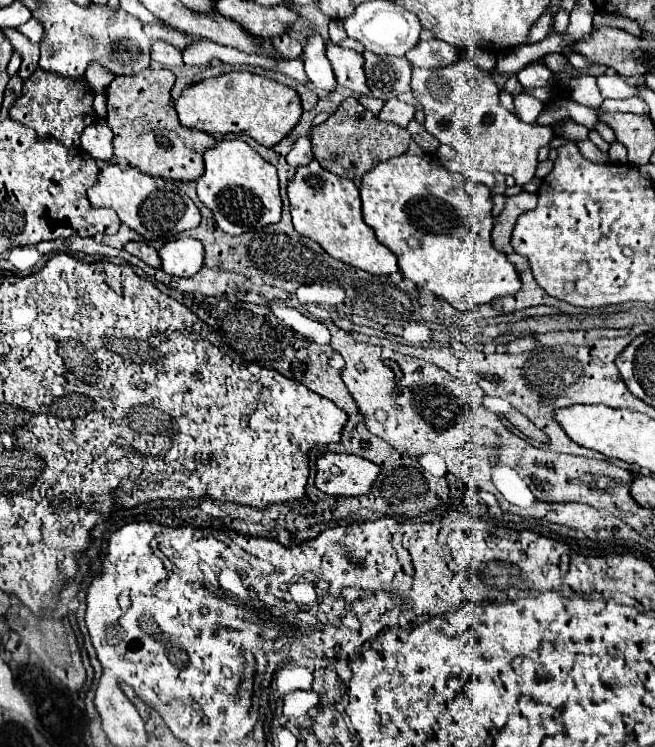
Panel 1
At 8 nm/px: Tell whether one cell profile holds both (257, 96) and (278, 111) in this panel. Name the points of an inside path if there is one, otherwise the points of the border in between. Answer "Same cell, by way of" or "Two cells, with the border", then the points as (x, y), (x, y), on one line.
Same cell, by way of (278, 112)

